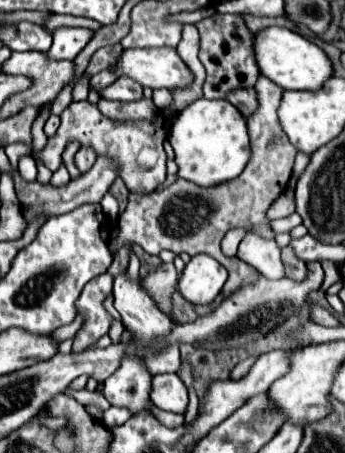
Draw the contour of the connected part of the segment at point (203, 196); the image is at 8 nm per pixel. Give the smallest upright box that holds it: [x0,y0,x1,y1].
[112,75,298,297]

